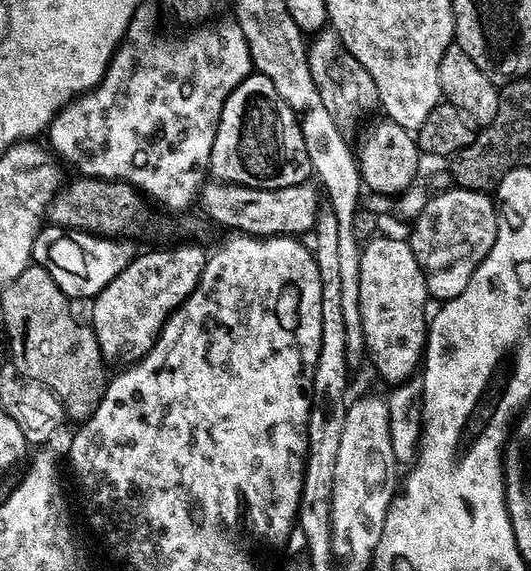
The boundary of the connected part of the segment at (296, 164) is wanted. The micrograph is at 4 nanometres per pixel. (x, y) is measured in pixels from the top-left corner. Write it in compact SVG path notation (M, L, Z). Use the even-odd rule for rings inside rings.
M250 72L237 85L235 92L227 96L223 104L219 128L215 132L215 144L211 148L209 170L216 181L268 190L291 188L295 184L310 181L313 169L307 156L307 144L303 144L303 132L297 122L297 116L292 108L281 99L279 92L275 92L275 84L271 84L267 76Z

